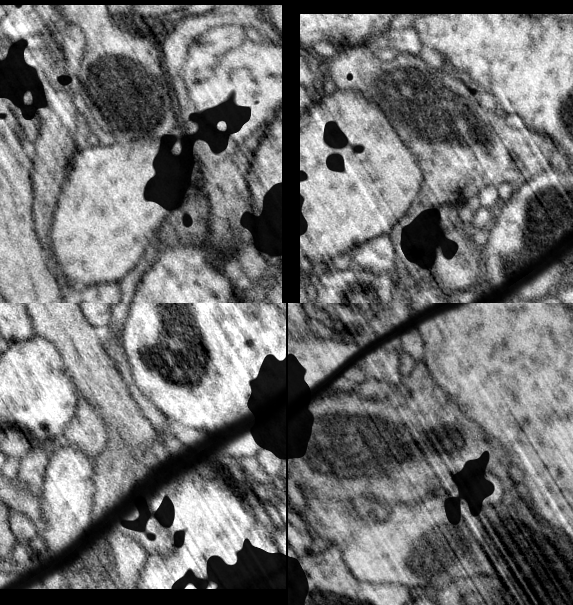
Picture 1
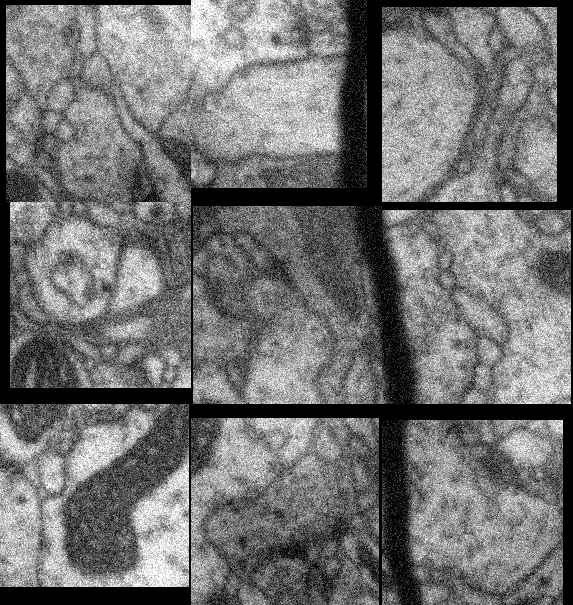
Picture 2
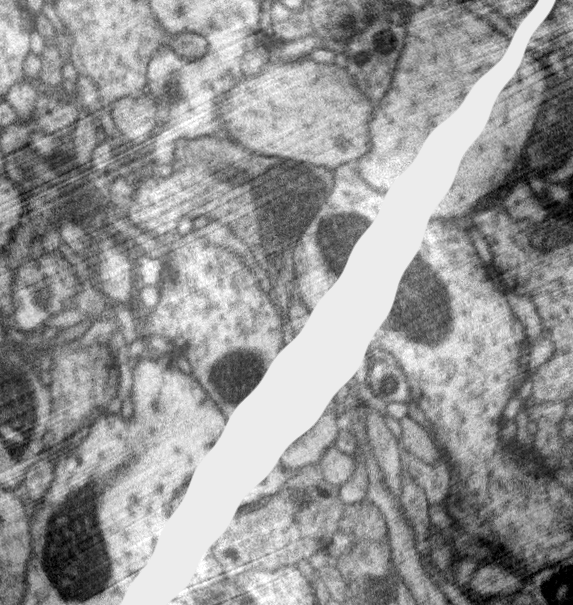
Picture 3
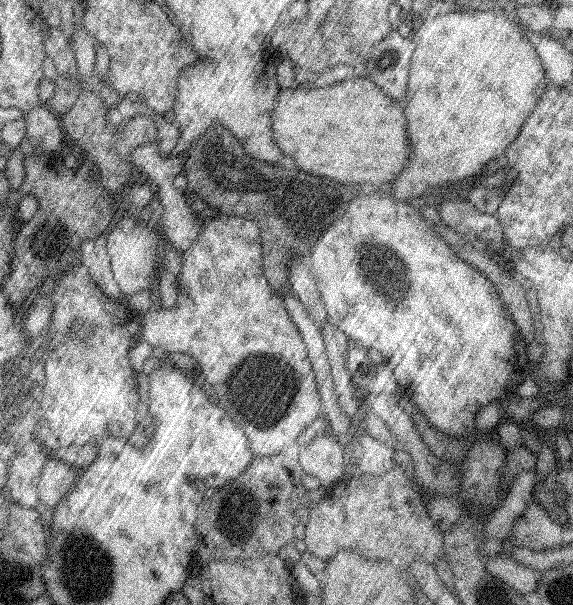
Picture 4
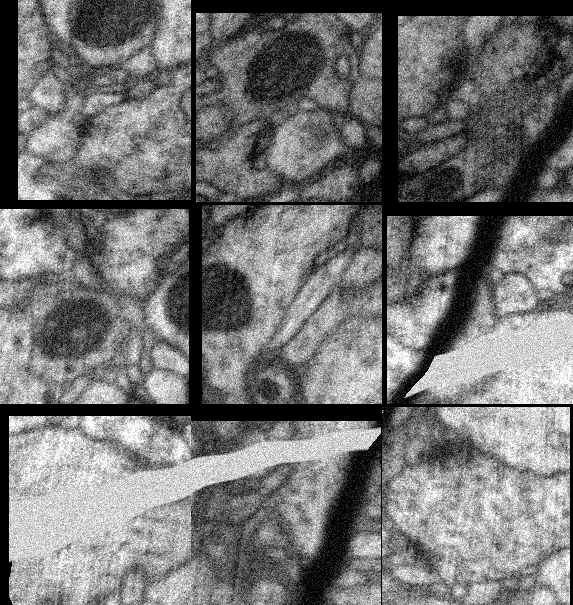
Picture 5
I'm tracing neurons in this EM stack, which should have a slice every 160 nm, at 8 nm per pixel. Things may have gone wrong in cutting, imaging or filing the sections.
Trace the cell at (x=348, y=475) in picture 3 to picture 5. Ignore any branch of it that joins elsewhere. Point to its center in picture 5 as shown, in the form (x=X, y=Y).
(x=166, y=393)

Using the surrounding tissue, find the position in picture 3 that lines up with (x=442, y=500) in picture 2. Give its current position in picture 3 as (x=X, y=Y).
(x=491, y=488)

